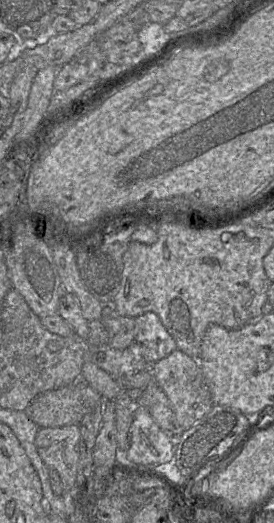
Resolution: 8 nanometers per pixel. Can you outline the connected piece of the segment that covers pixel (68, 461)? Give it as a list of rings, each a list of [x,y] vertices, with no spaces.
[[[78,424],[40,428],[36,435],[37,451],[46,467],[59,474],[64,493],[77,486],[80,435]]]

